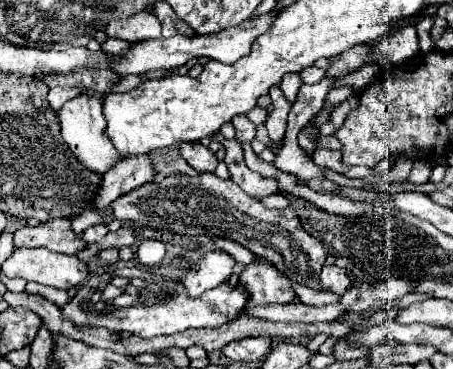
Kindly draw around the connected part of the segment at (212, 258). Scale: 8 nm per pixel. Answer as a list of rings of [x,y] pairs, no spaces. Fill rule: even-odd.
[[[222,251],[204,255],[184,277],[184,287],[190,297],[200,297],[204,291],[214,289],[228,281],[234,273],[234,257]]]

